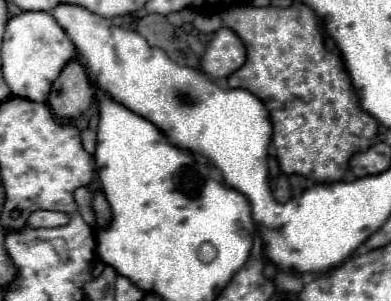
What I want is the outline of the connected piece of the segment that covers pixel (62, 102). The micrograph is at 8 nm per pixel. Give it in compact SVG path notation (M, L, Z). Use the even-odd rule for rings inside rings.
M74 57L66 63L60 77L54 81L48 105L58 117L78 119L88 109L92 99L94 95L90 89L88 75L82 63Z

